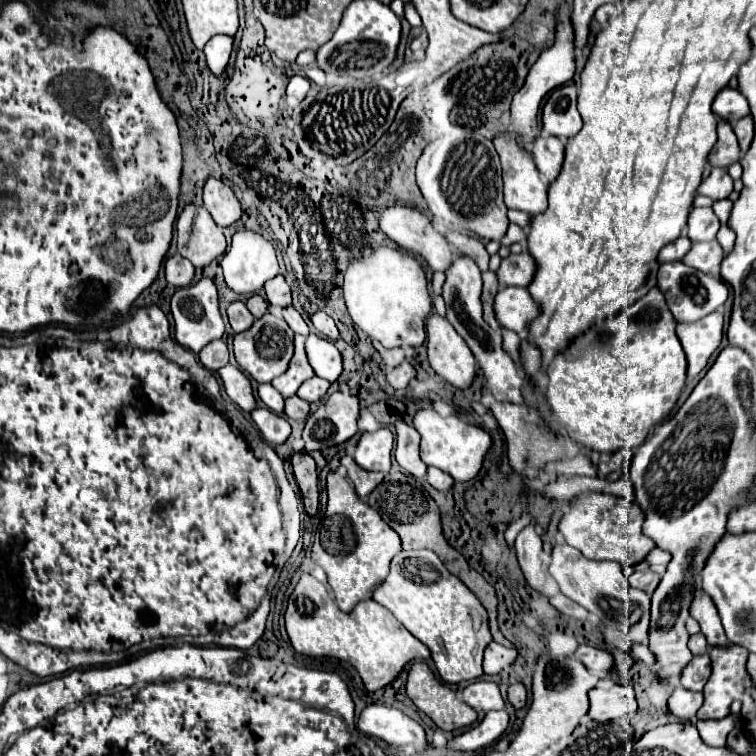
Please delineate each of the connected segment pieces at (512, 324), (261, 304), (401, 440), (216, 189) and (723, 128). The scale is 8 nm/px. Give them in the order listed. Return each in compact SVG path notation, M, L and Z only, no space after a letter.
M503 287L495 297L497 321L525 337L533 317L541 313L537 301L529 295L527 287Z
M251 295L245 305L247 305L247 309L251 311L253 317L263 317L267 313L267 303L261 295Z
M397 423L395 429L397 429L397 447L395 447L397 463L413 477L425 477L427 465L419 457L419 433L407 423Z
M213 177L203 187L203 207L211 213L213 221L219 227L227 227L239 221L243 215L241 205L237 197L233 195L231 187L227 187L223 181L213 179Z
M719 121L717 125L717 143L711 149L709 157L707 157L707 165L709 167L729 167L735 161L739 161L741 153L739 153L739 145L737 145L737 137L731 129L731 125L727 121Z

